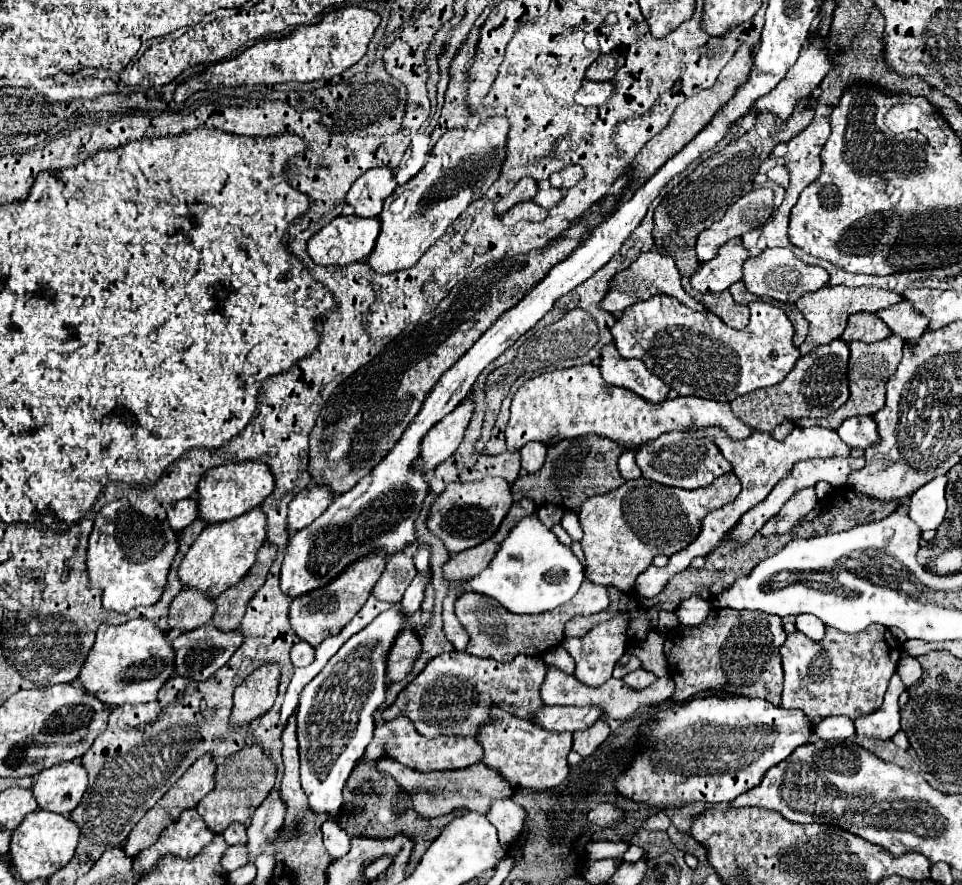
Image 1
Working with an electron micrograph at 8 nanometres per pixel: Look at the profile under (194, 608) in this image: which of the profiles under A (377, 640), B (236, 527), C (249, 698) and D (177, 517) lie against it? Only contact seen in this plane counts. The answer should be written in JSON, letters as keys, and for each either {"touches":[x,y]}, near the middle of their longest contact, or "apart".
{"A":"apart","B":{"touches":[201,592]},"C":"apart","D":"apart"}

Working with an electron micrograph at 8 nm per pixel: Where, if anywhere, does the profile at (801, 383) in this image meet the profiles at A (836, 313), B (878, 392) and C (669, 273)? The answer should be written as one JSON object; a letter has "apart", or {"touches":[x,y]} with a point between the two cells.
{"A":{"touches":[821,344]},"B":{"touches":[848,389]},"C":"apart"}

